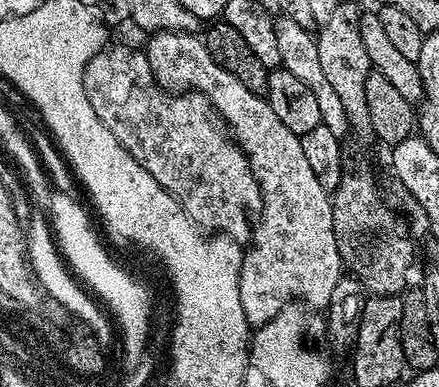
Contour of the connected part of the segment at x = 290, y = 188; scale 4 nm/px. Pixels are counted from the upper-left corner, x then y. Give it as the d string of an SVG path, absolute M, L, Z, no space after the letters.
M161 31L152 33L146 38L145 52L149 59L149 67L159 84L168 91L194 91L203 93L220 117L229 132L243 148L244 155L250 160L251 170L259 184L261 194L261 212L258 214L259 226L254 226L249 237L249 246L243 255L243 266L239 276L241 287L241 307L247 316L248 326L264 325L270 317L277 315L281 307L292 304L296 299L311 307L326 307L329 295L333 295L333 287L337 287L337 279L345 276L341 251L337 251L337 239L333 231L333 207L329 191L317 183L309 162L305 160L305 151L301 151L300 134L289 131L281 119L277 119L273 107L266 96L249 91L241 79L229 75L225 67L221 67L209 55L206 40L194 33L174 33Z

